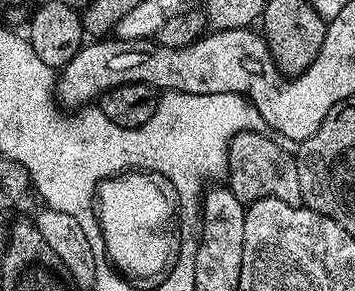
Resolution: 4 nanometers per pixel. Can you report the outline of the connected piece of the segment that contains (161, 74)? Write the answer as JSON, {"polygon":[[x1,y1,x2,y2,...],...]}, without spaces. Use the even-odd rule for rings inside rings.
{"polygon":[[251,27,240,28,240,29,224,29,210,32,210,35,204,36,201,35,198,39,194,40,192,43,184,47,167,47,164,44,161,44,159,41,153,39,147,40,121,40,119,38,100,38,88,43,85,43,83,48,80,48,78,54,70,60,70,62,61,69,57,79,57,97,59,103,63,107,70,107,70,110,76,110,90,103,93,103,94,98,99,99,102,95,105,95,107,91,111,88,116,88,118,85,122,84,146,84,150,85,152,88,159,91,165,92,180,92,180,93,190,93,190,94,220,94,220,93,238,93,240,96,243,96,245,99,252,101,254,94,262,94,269,87,267,83,260,81,263,78,264,72,260,69,260,46,262,50,263,35]]}

